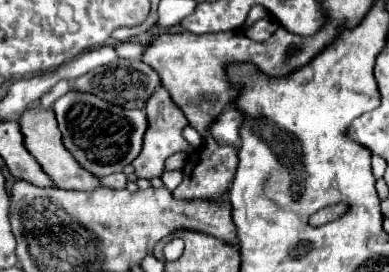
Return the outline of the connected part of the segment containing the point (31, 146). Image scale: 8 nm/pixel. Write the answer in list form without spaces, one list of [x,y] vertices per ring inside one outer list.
[[[38,107],[38,109],[24,111],[22,119],[20,119],[20,127],[22,127],[22,133],[24,133],[26,149],[38,159],[42,169],[50,175],[50,179],[58,187],[62,187],[62,189],[76,189],[76,191],[94,191],[94,189],[98,189],[102,185],[102,179],[98,179],[96,175],[92,175],[86,169],[82,169],[80,163],[72,157],[72,153],[64,147],[62,133],[58,129],[56,115],[54,115],[52,109]]]

